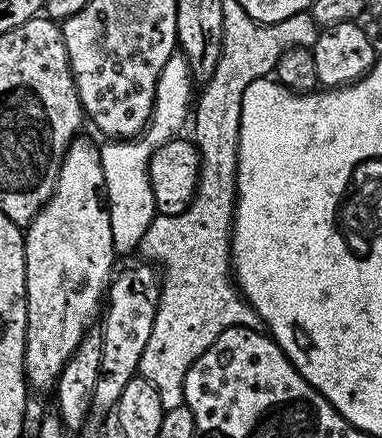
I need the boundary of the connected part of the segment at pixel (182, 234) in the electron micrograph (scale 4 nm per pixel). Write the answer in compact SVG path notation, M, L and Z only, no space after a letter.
M195 105L193 109L193 142L199 153L199 173L195 194L180 214L156 214L151 220L137 248L144 262L165 269L166 286L175 287L181 277L181 299L162 292L157 303L153 338L140 358L138 372L149 380L159 391L164 411L179 407L185 402L185 381L187 371L203 352L231 327L252 326L255 313L232 279L232 228L236 214L237 196L237 157L238 137L241 128L242 111L201 111Z

